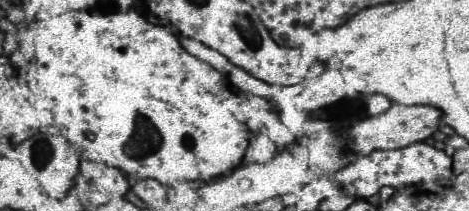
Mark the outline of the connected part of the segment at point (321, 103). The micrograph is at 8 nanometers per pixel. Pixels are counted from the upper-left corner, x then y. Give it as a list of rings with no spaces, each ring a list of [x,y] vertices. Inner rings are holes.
[[[325,69],[317,79],[313,79],[303,89],[303,93],[299,95],[299,105],[305,113],[311,113],[327,105],[333,105],[343,97],[345,97],[345,83],[341,81],[341,73],[335,69]]]

